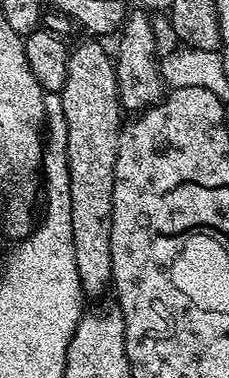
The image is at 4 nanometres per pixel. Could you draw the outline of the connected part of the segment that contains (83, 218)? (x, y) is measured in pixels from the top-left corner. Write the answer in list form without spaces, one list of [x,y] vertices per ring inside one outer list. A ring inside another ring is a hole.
[[[84,39],[68,55],[66,83],[62,87],[63,114],[69,127],[71,226],[74,256],[85,298],[100,297],[112,285],[110,227],[114,207],[114,167],[118,159],[122,106],[120,88],[116,82],[116,66],[111,52],[99,45],[99,40]]]

